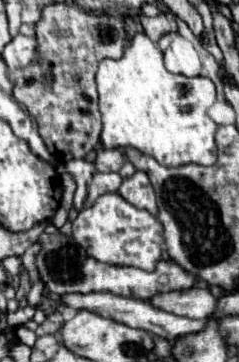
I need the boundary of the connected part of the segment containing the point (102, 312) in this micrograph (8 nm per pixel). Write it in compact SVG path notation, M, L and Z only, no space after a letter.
M66 293L60 297L60 301L68 307L74 307L74 309L86 309L86 311L92 311L100 317L106 317L106 319L112 319L112 321L118 321L118 323L124 323L124 325L130 325L134 329L142 329L142 331L148 331L152 335L160 335L164 339L168 339L170 343L176 341L180 335L186 335L186 333L196 333L200 329L206 327L206 321L196 321L196 319L188 319L188 317L178 317L174 313L166 313L162 309L156 309L152 307L150 303L146 301L138 301L138 299L132 299L132 297L122 297L122 295L114 295L114 293L88 293L88 295L82 295L82 293Z

